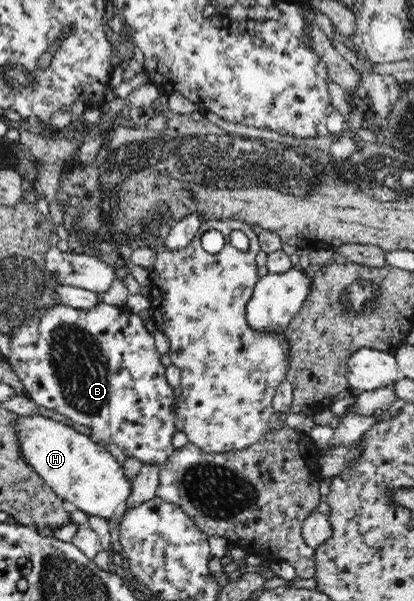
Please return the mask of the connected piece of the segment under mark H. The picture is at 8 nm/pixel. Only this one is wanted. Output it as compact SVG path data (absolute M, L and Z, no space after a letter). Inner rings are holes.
M20 416L17 419L20 448L26 462L35 472L62 498L71 508L82 510L90 516L104 518L110 524L116 522L119 513L125 508L128 496L132 493L131 480L118 463L116 457L106 447L100 447L92 437L76 431L64 422L56 421L48 416Z

